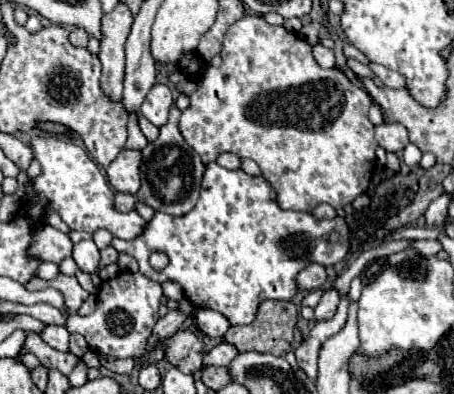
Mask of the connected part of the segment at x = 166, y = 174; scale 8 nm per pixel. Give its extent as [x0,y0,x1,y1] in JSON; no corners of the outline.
[135,106,205,216]

